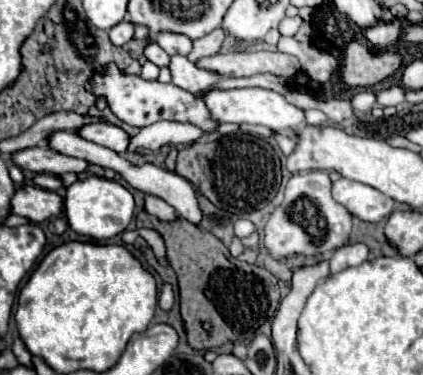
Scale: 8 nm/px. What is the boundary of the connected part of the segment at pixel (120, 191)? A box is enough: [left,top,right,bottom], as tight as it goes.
[64,175,134,241]

